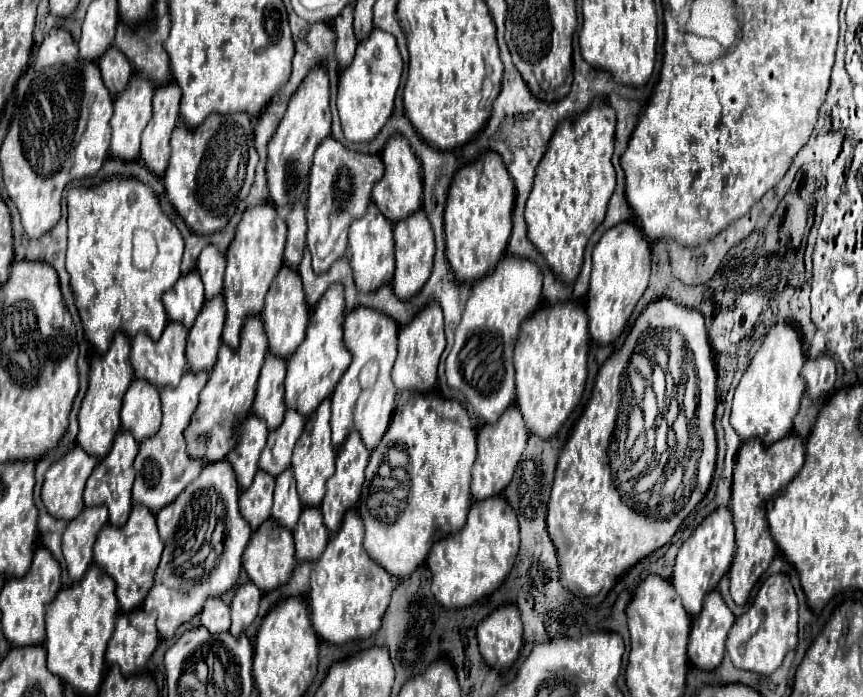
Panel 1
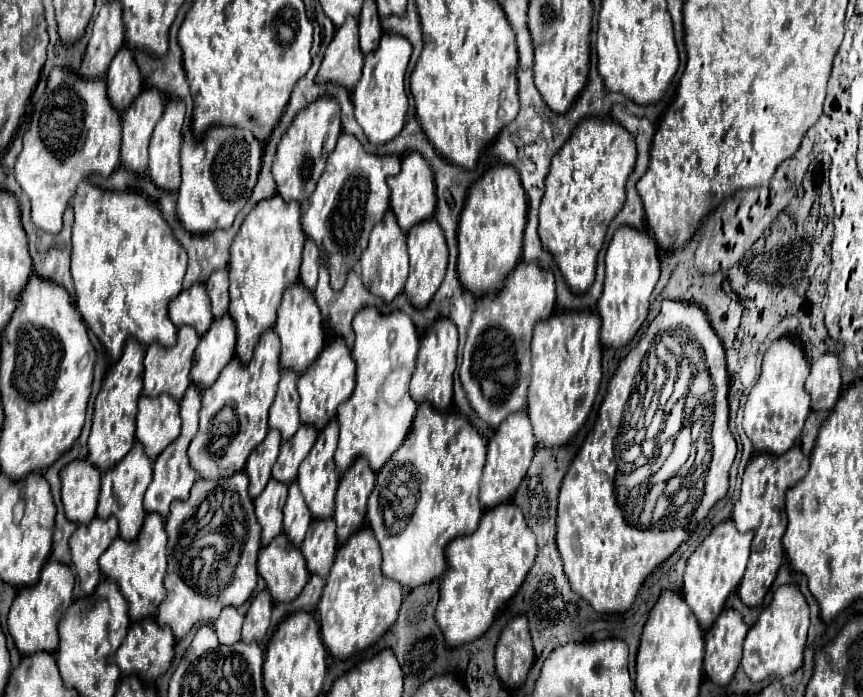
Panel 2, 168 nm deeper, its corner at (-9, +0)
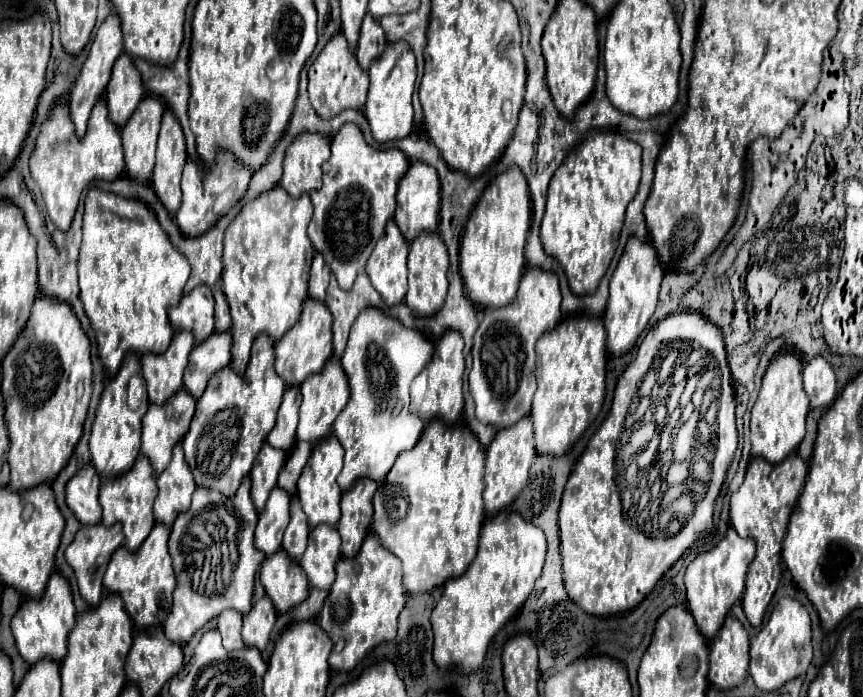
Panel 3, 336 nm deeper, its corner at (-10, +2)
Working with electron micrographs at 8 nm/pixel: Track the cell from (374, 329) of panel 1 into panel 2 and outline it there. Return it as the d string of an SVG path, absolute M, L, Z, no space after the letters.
M362 308L352 328L356 332L352 348L356 360L356 388L352 396L338 406L340 442L334 460L338 470L344 472L352 464L352 458L364 456L378 472L408 436L416 414L416 402L408 394L408 382L416 368L418 332L404 312L382 314L376 308Z

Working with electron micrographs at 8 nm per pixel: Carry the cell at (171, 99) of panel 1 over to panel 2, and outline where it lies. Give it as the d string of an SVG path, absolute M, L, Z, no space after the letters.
M180 98L166 104L164 116L156 126L150 142L148 174L152 182L164 190L178 190L180 186L180 146L186 106Z

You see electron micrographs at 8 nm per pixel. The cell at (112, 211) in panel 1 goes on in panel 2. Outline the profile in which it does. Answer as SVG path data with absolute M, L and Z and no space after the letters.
M82 180L76 190L74 204L74 232L72 232L72 280L76 286L76 308L84 322L106 346L112 362L122 354L124 342L136 338L142 346L160 342L164 346L176 344L176 326L168 318L168 302L182 290L186 274L186 252L174 238L172 228L162 212L142 192L134 190L104 190Z

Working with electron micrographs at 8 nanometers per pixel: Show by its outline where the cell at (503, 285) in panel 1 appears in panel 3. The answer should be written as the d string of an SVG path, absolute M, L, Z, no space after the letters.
M527 268L517 298L505 308L487 308L473 342L473 368L469 392L475 400L475 416L483 424L509 428L529 416L535 382L535 342L561 320L561 292L553 272Z

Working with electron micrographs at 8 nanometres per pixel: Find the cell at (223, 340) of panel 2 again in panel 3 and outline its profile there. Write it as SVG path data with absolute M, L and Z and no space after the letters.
M215 332L205 340L205 344L197 344L189 354L189 364L185 368L185 390L197 400L207 388L207 382L213 372L231 364L231 334Z

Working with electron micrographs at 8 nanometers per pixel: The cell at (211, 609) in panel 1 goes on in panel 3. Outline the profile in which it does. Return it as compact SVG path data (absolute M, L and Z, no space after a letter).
M225 610L221 612L219 616L219 626L217 630L221 632L223 636L223 646L233 652L233 650L239 650L243 644L243 638L241 638L241 614L235 612L235 610Z

